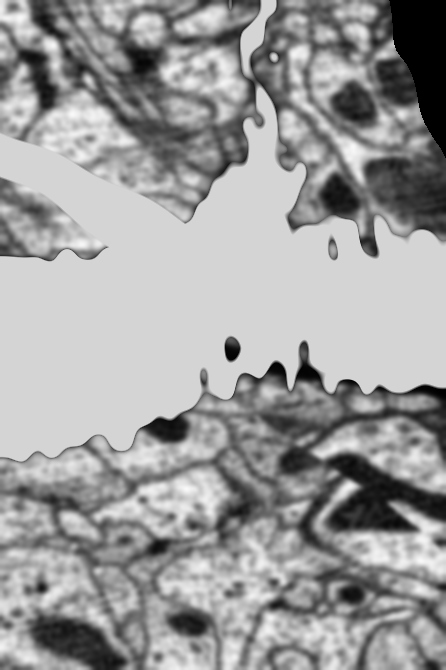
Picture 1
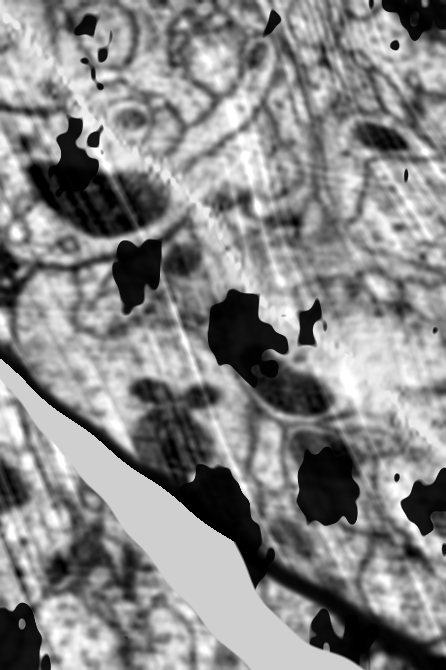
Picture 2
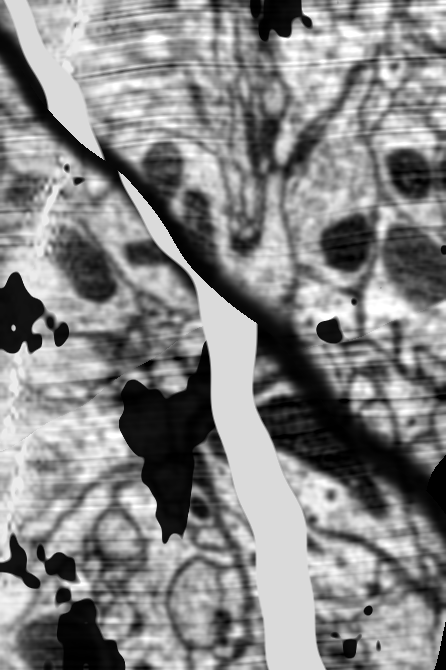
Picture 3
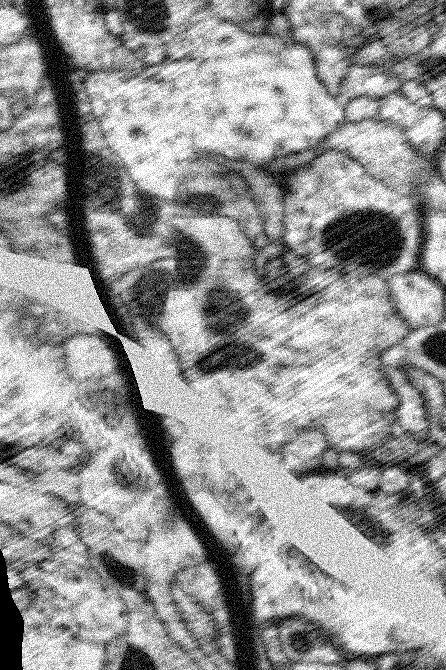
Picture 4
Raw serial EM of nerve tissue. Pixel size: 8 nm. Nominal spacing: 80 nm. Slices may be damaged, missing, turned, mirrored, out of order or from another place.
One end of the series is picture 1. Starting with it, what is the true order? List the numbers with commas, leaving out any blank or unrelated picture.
1, 3, 2, 4

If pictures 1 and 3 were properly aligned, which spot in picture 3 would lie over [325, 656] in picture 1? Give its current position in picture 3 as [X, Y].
[150, 550]

